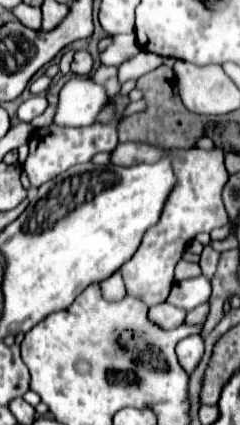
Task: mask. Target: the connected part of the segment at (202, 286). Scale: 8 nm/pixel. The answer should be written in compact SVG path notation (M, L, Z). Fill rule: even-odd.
M195 277L195 279L187 279L181 283L173 285L173 291L169 293L167 303L183 309L183 311L191 311L195 307L199 307L199 303L207 303L211 295L211 283L209 279Z

